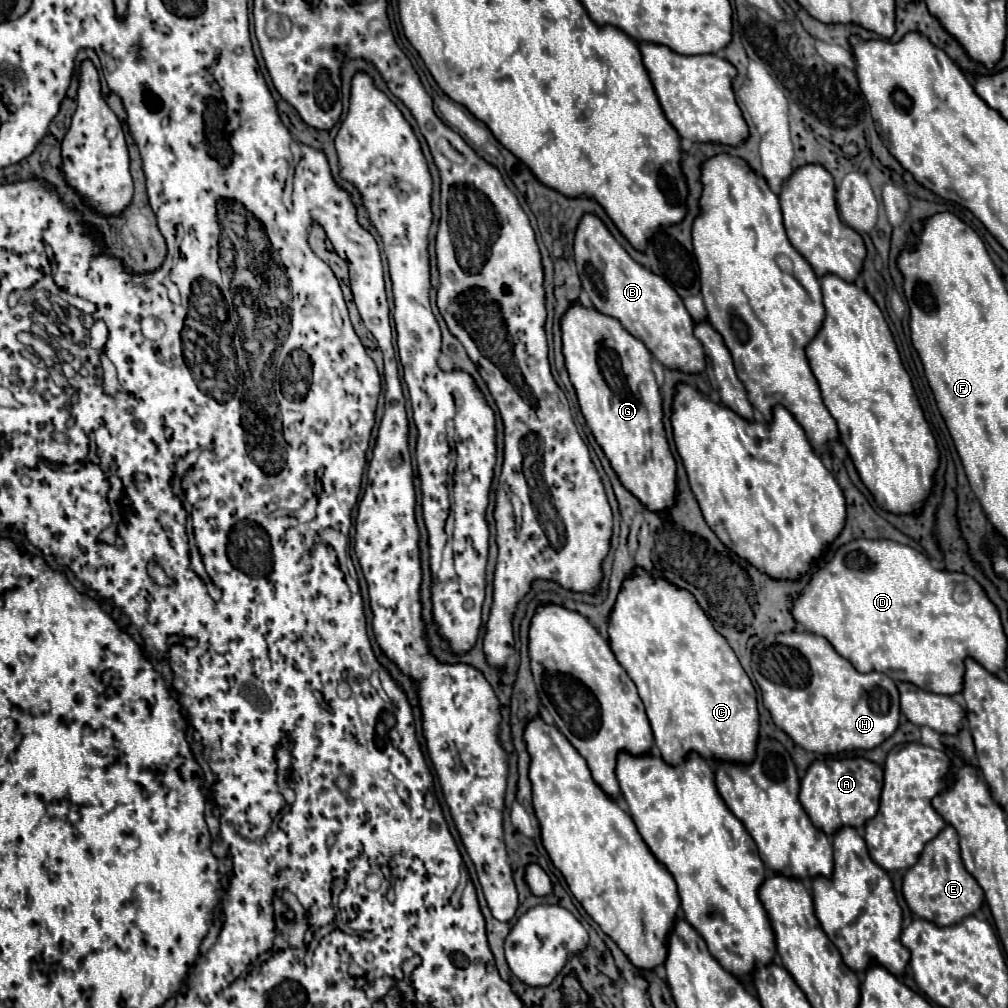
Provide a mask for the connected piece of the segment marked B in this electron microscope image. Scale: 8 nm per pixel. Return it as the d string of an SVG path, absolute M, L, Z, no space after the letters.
M585 214L575 234L575 262L583 290L593 302L595 310L621 322L621 326L639 338L649 352L671 370L681 370L687 374L699 374L705 370L705 352L699 340L693 336L693 318L679 294L659 276L637 264L611 236L605 224L593 216Z

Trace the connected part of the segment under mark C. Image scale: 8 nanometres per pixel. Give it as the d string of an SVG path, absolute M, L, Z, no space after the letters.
M635 568L633 576L623 582L609 618L609 638L619 664L639 690L653 728L655 746L667 764L681 766L689 752L697 752L709 762L739 760L739 764L747 764L747 760L755 756L755 740L759 740L755 688L727 640L715 632L713 624L687 590L679 590L665 580L653 580L645 570Z

